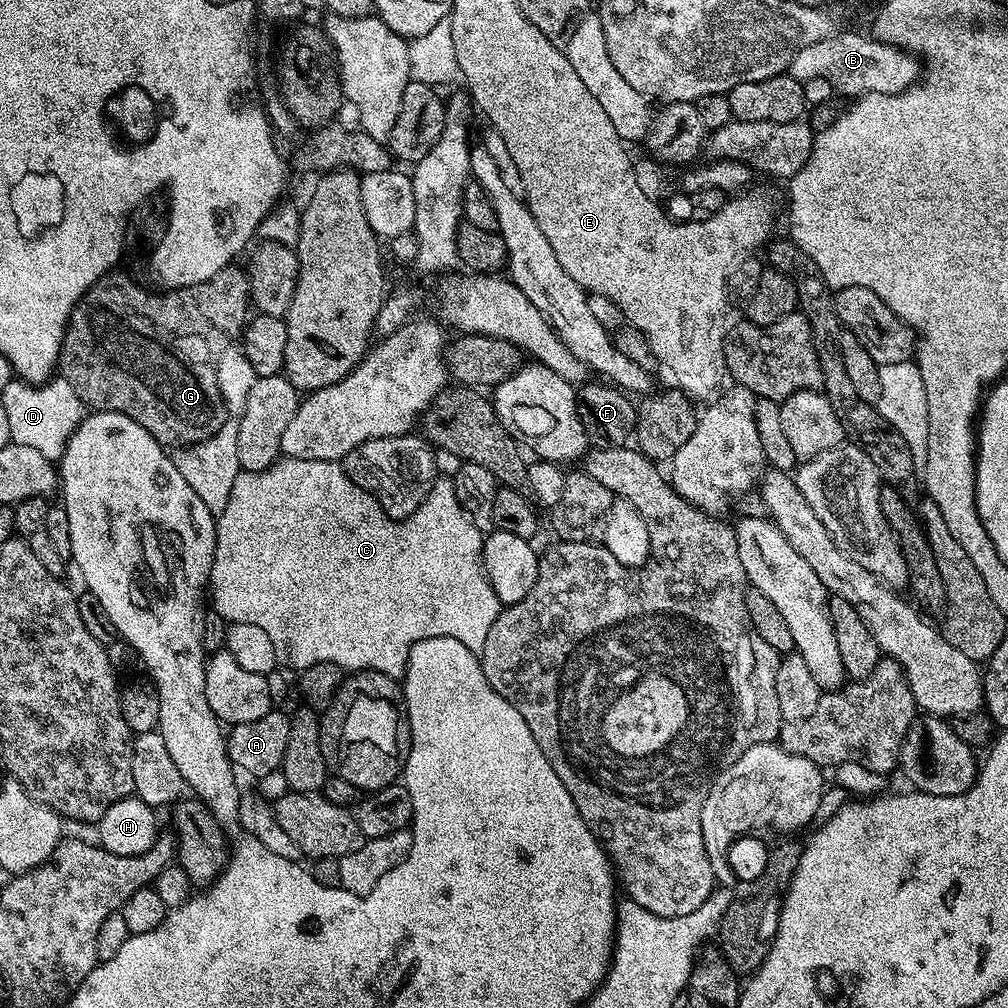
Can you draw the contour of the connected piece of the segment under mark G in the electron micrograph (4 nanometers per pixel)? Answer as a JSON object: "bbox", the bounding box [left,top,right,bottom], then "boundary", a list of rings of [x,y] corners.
{"bbox":[59,266,250,450],"boundary":[[[229,266],[218,270],[218,274],[214,274],[214,278],[201,284],[171,290],[152,290],[156,292],[147,292],[142,285],[135,284],[128,276],[104,275],[97,284],[90,286],[90,290],[86,290],[84,297],[77,302],[70,314],[68,329],[64,332],[64,345],[60,347],[59,375],[66,382],[70,382],[70,386],[74,386],[78,398],[82,398],[82,402],[89,409],[98,412],[117,412],[126,414],[126,418],[134,418],[134,422],[138,422],[138,426],[146,426],[146,430],[150,430],[150,434],[154,434],[157,442],[169,450],[187,448],[189,445],[202,443],[204,439],[210,438],[219,431],[226,417],[223,393],[218,386],[219,356],[224,354],[228,348],[233,347],[235,340],[232,339],[235,336],[237,339],[241,335],[246,324],[246,317],[250,312],[248,277],[243,267],[236,267]]]}

